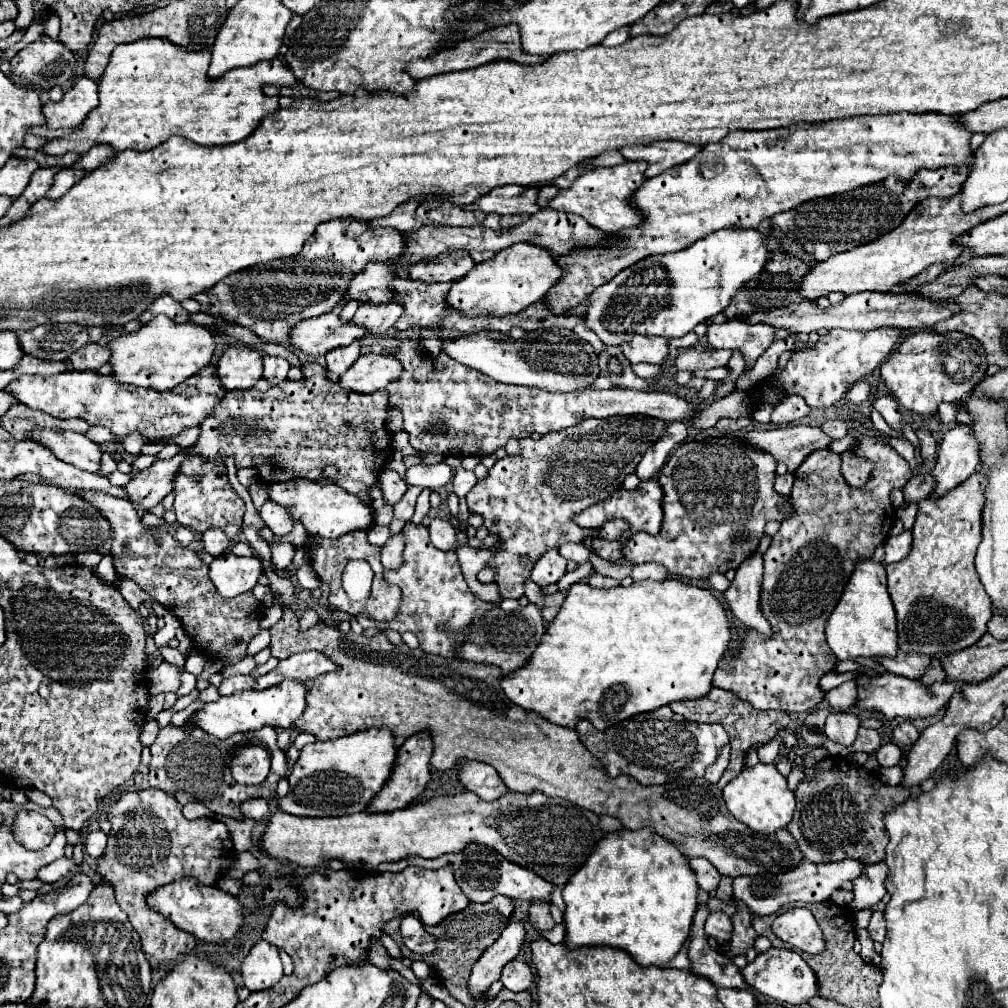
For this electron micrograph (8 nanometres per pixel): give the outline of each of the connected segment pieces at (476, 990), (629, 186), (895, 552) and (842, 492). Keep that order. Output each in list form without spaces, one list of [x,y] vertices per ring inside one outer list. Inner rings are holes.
[[[512,920],[508,928],[500,934],[500,938],[490,948],[486,948],[480,960],[472,966],[472,974],[468,978],[468,992],[474,1000],[482,998],[488,986],[500,978],[502,968],[518,956],[522,942],[524,942],[524,924]]]
[[[624,162],[614,168],[596,168],[584,172],[570,184],[570,188],[560,190],[548,202],[548,206],[554,210],[580,214],[590,226],[600,228],[602,232],[618,232],[620,228],[636,226],[642,220],[642,216],[632,208],[630,196],[644,182],[644,170],[646,170],[644,162]]]
[[[904,530],[898,536],[888,538],[886,540],[886,558],[884,558],[884,562],[892,564],[892,562],[904,560],[908,556],[908,552],[910,552],[910,544],[912,544],[912,536],[910,536],[908,530]]]
[[[864,436],[856,452],[876,464],[872,480],[868,480],[862,488],[850,488],[848,484],[844,484],[844,478],[840,476],[840,454],[826,448],[808,456],[808,460],[804,460],[804,464],[796,470],[796,482],[790,494],[794,514],[782,520],[780,530],[772,538],[772,546],[764,554],[760,608],[772,626],[772,636],[766,638],[760,636],[760,632],[748,628],[738,656],[722,658],[712,676],[712,686],[730,690],[732,694],[740,696],[740,700],[752,704],[756,710],[808,712],[824,700],[824,692],[820,690],[818,680],[822,674],[832,672],[838,662],[838,658],[826,644],[824,624],[836,608],[856,560],[872,558],[876,546],[880,546],[888,538],[888,532],[896,522],[896,510],[888,496],[894,488],[902,488],[910,480],[912,472],[908,462],[886,440],[880,442],[872,436]]]

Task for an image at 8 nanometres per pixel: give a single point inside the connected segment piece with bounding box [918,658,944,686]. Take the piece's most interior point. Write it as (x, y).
(935, 673)

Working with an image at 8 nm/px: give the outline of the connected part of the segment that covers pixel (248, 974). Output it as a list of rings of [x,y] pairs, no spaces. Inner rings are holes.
[[[260,940],[242,962],[242,978],[250,992],[272,988],[282,978],[278,948]]]

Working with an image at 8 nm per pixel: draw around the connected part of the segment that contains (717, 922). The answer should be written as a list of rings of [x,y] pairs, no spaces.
[[[714,912],[708,916],[704,930],[708,936],[712,936],[720,942],[726,942],[732,938],[732,920],[728,920],[728,916],[722,912]]]

